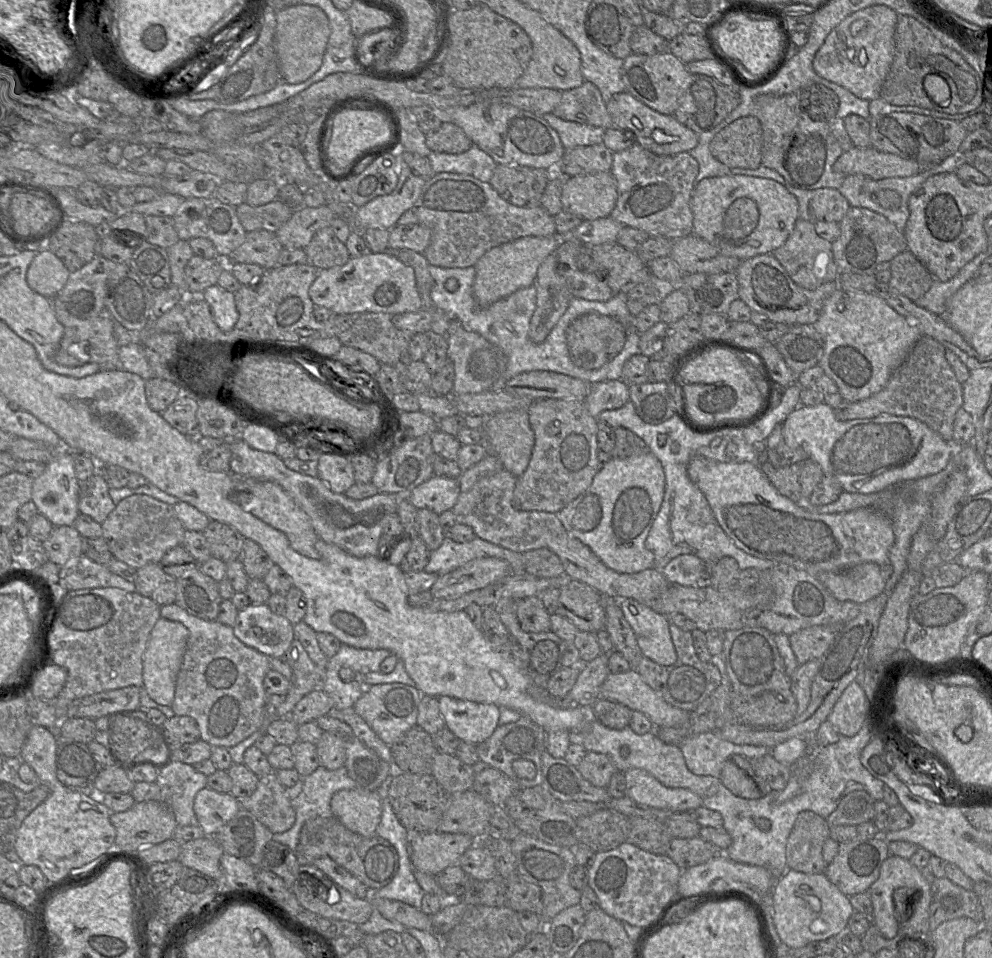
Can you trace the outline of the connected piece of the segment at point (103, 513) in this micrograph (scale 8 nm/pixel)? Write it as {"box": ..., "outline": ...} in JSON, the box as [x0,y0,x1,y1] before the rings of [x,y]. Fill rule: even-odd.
{"box":[79,472,116,524],"outline":[[[102,472],[79,481],[79,512],[101,524],[116,507],[109,489]]]}

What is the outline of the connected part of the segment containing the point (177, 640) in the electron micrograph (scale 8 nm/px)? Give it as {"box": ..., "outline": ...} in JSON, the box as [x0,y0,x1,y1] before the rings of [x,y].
{"box":[143,617,189,706],"outline":[[[160,617],[149,636],[143,655],[143,687],[156,703],[171,706],[174,701],[176,680],[189,638],[188,629],[180,622]]]}

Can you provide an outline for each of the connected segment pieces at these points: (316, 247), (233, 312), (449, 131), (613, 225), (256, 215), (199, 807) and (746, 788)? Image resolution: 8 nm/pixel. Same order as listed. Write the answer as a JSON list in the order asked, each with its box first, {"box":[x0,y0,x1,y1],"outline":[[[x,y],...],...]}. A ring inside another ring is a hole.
[{"box":[304,226,351,269],"outline":[[[331,226],[318,230],[304,251],[308,263],[318,269],[342,266],[351,258],[346,245],[337,238]]]},{"box":[200,284,238,331],"outline":[[[218,284],[206,288],[200,295],[212,309],[215,323],[222,331],[230,331],[238,320],[235,296]]]},{"box":[425,116,473,154],"outline":[[[444,116],[439,127],[425,133],[425,143],[431,151],[448,154],[466,152],[473,145],[465,132]]]},{"box":[572,216,623,243],"outline":[[[609,216],[595,220],[583,220],[572,230],[572,233],[573,238],[584,243],[614,243],[622,227],[623,225],[621,223]]]},{"box":[235,198,294,233],"outline":[[[278,198],[260,206],[245,202],[235,209],[246,232],[267,230],[276,233],[294,213],[294,209]]]},{"box":[194,787,240,836],"outline":[[[207,787],[194,799],[197,823],[206,836],[214,836],[240,808],[240,802],[231,793],[219,793]]]},{"box":[720,754,779,799],"outline":[[[735,754],[726,760],[720,775],[720,780],[734,795],[745,799],[759,799],[771,792],[779,792],[769,789],[755,774],[751,761],[742,755]]]}]

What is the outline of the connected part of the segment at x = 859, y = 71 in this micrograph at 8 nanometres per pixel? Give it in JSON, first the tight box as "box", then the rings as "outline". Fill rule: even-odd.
{"box":[814,5,898,102],"outline":[[[873,5],[852,13],[828,34],[814,57],[814,70],[858,98],[869,102],[879,98],[895,55],[897,18],[898,14],[886,5]]]}

